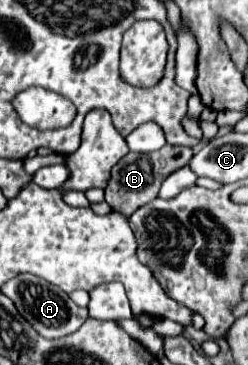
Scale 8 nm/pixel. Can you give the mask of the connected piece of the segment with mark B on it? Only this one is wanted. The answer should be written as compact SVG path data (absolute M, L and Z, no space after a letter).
M165 145L153 153L129 153L129 155L125 155L111 169L111 179L107 181L107 187L105 187L105 201L111 205L113 211L121 213L123 217L133 215L139 207L153 201L159 195L161 183L167 179L167 175L173 173L175 169L187 165L191 161L191 157L193 157L193 151L189 147L179 147L179 145Z

